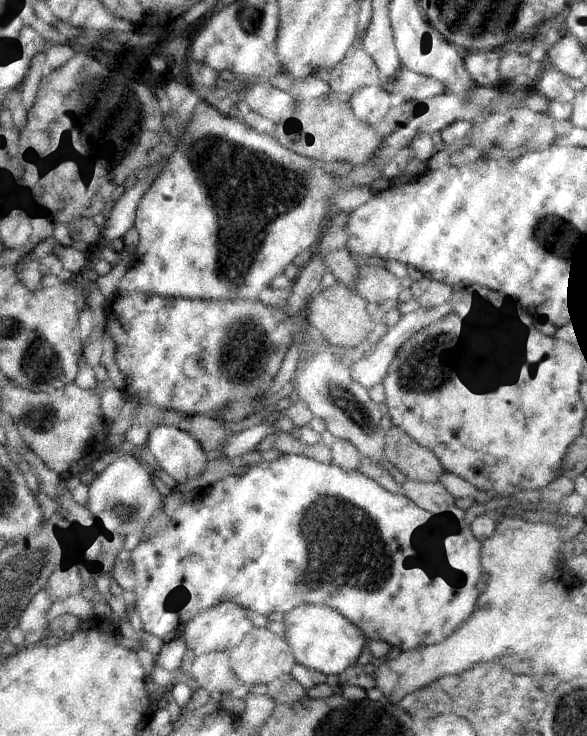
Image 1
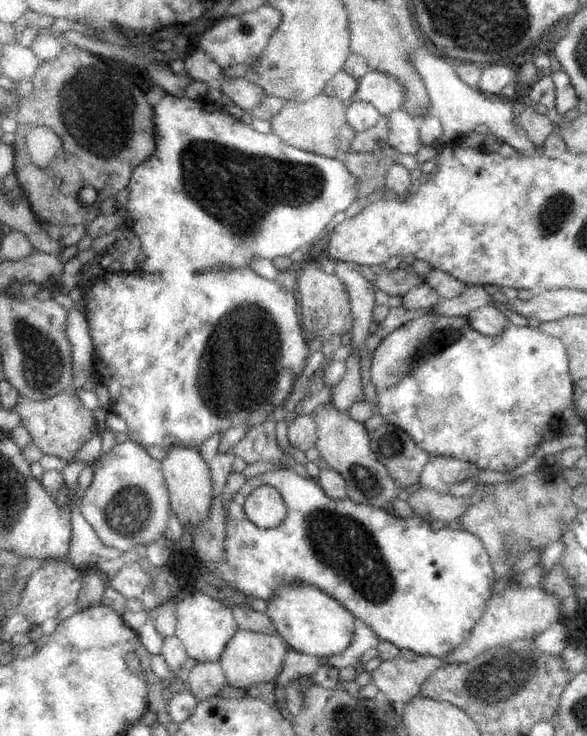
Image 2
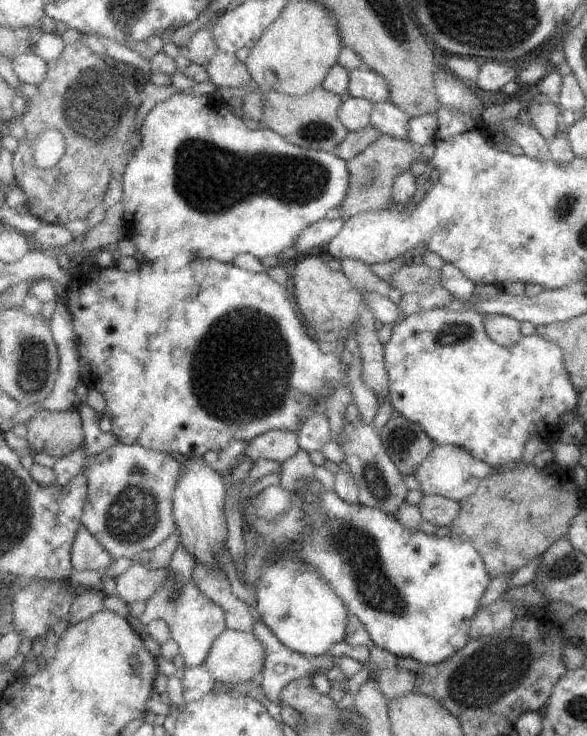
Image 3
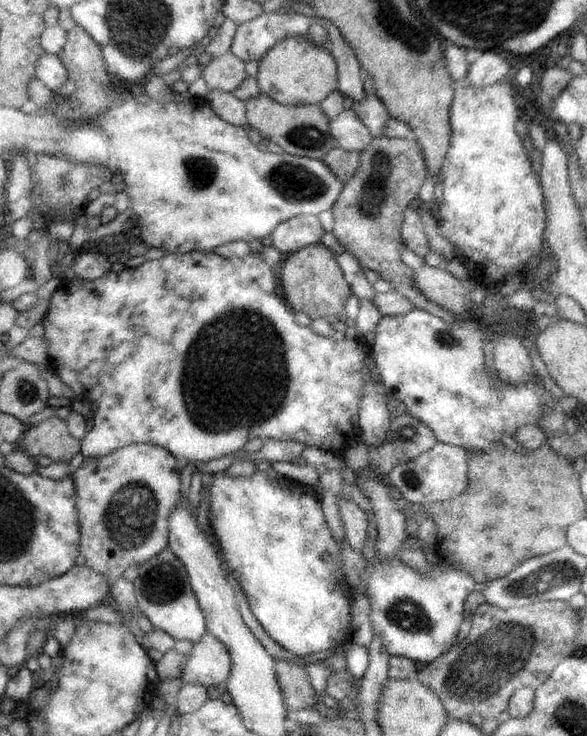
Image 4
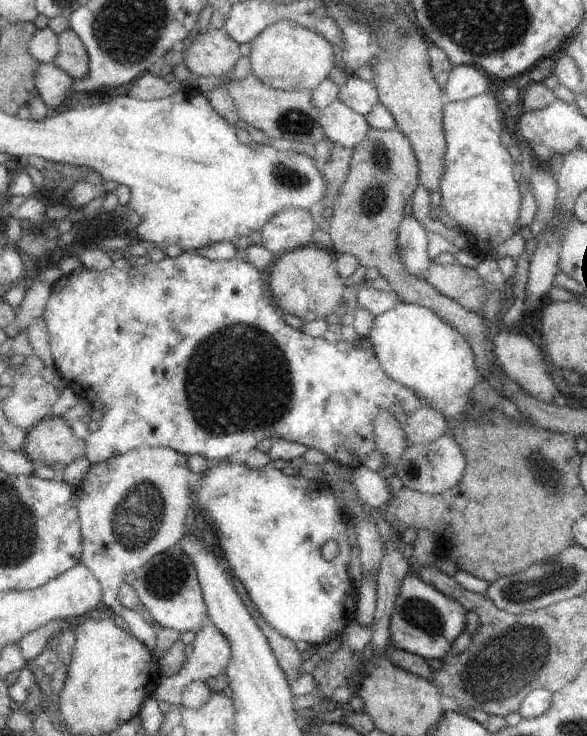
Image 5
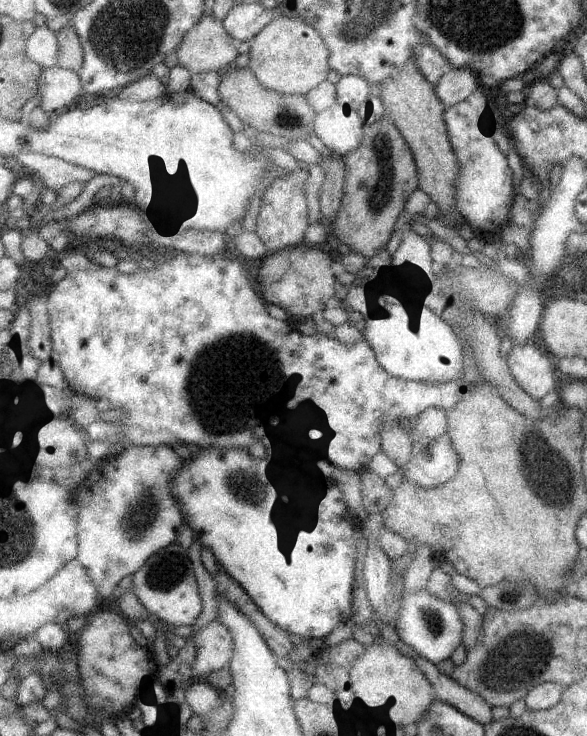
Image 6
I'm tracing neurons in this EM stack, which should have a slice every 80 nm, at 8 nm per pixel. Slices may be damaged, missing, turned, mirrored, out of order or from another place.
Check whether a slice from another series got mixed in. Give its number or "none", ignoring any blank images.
none

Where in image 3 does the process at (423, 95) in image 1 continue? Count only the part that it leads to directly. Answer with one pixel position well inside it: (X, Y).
(365, 84)

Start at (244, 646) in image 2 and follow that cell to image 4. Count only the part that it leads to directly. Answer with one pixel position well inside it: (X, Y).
(210, 663)

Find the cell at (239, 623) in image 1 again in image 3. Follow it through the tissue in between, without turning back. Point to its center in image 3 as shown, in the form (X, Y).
(196, 622)

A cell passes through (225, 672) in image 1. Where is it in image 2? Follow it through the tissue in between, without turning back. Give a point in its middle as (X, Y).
(207, 680)

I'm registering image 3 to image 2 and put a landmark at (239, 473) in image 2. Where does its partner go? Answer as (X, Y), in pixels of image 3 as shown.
(250, 471)

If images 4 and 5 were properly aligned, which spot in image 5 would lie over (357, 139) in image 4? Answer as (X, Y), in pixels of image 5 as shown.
(354, 129)

